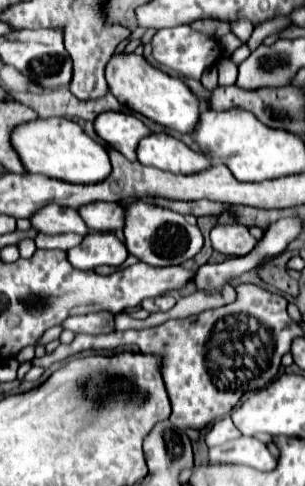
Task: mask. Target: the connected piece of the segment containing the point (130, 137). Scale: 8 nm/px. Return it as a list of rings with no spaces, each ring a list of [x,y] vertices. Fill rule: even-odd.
[[[105,111],[95,119],[97,135],[121,151],[129,161],[137,159],[137,145],[143,137],[151,135],[151,129],[131,113]]]

